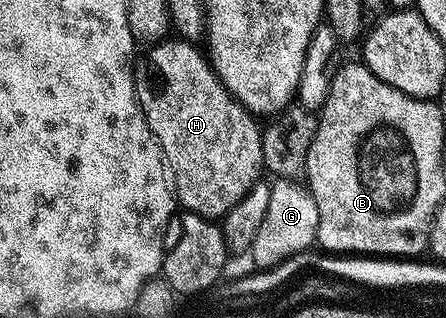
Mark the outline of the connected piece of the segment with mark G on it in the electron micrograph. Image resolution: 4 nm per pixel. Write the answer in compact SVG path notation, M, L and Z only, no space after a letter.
M273 179L271 181L270 203L266 209L266 218L254 237L250 257L257 269L278 267L292 255L309 251L316 244L318 230L318 206L312 193L299 179Z

